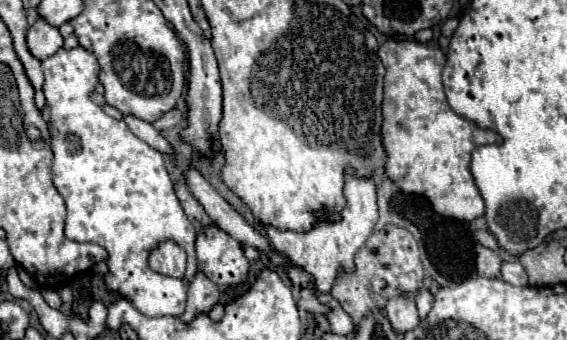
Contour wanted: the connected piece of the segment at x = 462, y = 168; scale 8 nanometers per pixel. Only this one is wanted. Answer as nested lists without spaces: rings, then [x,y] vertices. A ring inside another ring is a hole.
[[[386,40],[380,50],[380,60],[384,62],[384,102],[382,102],[382,142],[386,152],[386,174],[392,182],[400,182],[404,194],[418,194],[428,198],[434,212],[460,222],[470,222],[484,214],[484,200],[470,174],[470,154],[480,144],[500,144],[502,138],[488,128],[480,128],[474,122],[458,116],[446,102],[442,88],[442,68],[444,54],[440,48],[424,46],[416,40]]]

